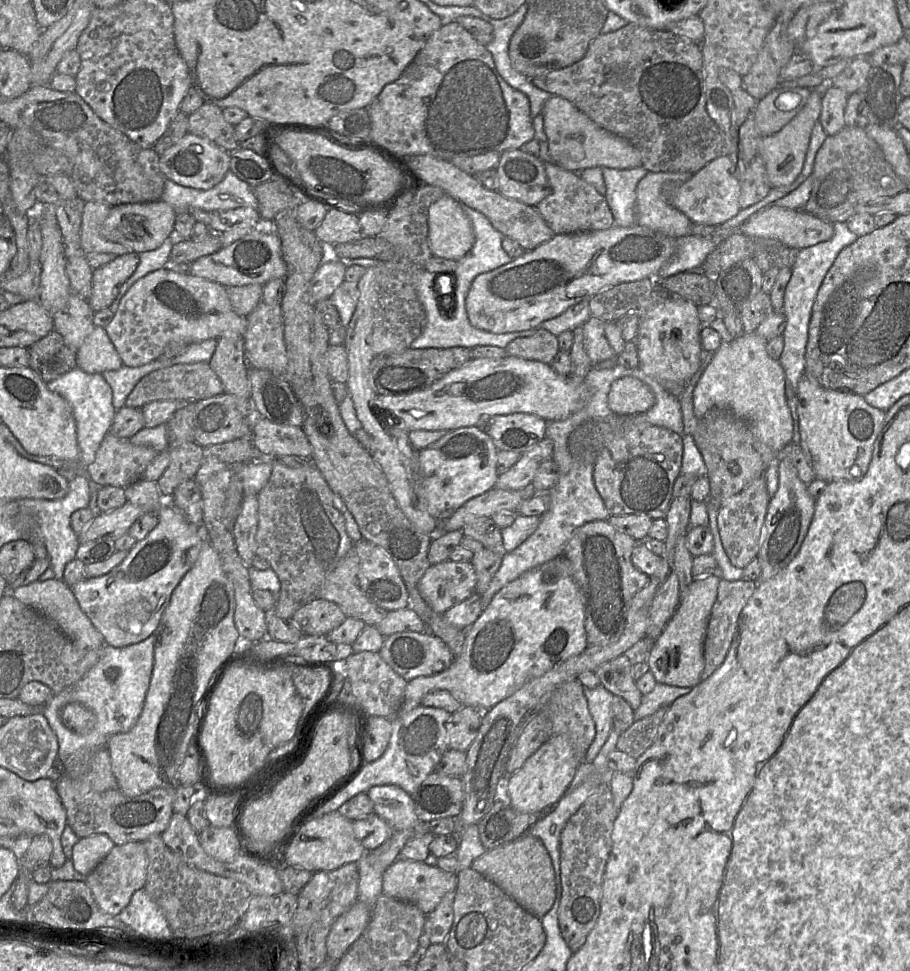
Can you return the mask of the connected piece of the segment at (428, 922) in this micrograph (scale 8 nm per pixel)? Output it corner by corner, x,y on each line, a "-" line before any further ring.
456,889
445,894
439,905
425,917
424,933
431,944
445,944
453,923
453,903

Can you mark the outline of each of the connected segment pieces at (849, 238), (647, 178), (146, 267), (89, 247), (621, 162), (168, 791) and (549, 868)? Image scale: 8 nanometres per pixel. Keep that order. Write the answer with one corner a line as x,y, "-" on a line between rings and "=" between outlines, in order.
832,223
833,237
825,242
820,242
810,247
797,251
796,262
792,266
792,277
786,286
784,293
783,314
786,318
786,326
782,333
784,349
779,358
779,363
785,373
785,396
793,418
792,443
800,444
799,419
797,413
797,387
799,380
805,376
805,351
808,341
809,323
812,307
821,286
821,283
842,249
857,240
857,235
852,233
845,223
=
648,172
637,186
637,225
671,238
690,234
693,223
684,213
665,201
663,186
667,182
683,183
692,176
691,172
=
174,230
167,237
163,244
155,250
142,252
139,255
139,263
137,265
136,270
134,273
125,281
125,283
121,286
119,293
115,300
112,302
111,306
109,307
114,315
117,311
120,300
128,291
128,289
140,278
144,277
150,272
156,271
158,269
164,268
164,266
169,261
170,252
174,245
175,239
175,232
=
85,202
80,227
80,246
87,253
109,253
116,256
131,252
122,244
104,239
100,229
111,211
111,206
98,202
=
552,96
545,103
542,114
548,152
552,158
552,163
558,167
571,172
593,167
614,169
641,167
641,154
629,141
597,125
568,100
559,96
=
107,747
93,754
89,769
83,776
70,778
63,774
55,784
66,810
67,823
80,839
93,834
105,834
115,845
143,842
154,834
161,835
174,813
174,786
155,788
136,797
125,796
113,775
=
524,833
511,842
486,850
470,867
493,881
519,906
538,918
542,918
554,904
556,883
551,857
543,842
532,834

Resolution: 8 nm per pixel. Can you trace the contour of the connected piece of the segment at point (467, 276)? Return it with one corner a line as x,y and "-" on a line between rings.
462,205
462,207
471,221
475,241
471,250
457,261
456,270
448,274
452,278
439,280
437,274
425,269
419,269
412,274
412,283
426,313
426,324
422,333
410,344
411,349
444,349
451,347
472,349
476,346
505,348
511,341
517,338
530,337
539,330
539,328
535,328
519,332
495,334
475,328
469,322
466,312
466,297
473,280
482,273
490,272
510,263
513,259
502,247
503,234
497,231
482,213
466,205

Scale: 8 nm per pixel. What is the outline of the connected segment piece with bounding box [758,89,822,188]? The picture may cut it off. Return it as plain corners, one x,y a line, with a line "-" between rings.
812,89
806,105
790,122
778,133
763,137
759,141
758,155
764,162
772,188
789,186
800,174
805,161
813,126
820,117
821,100
822,92

